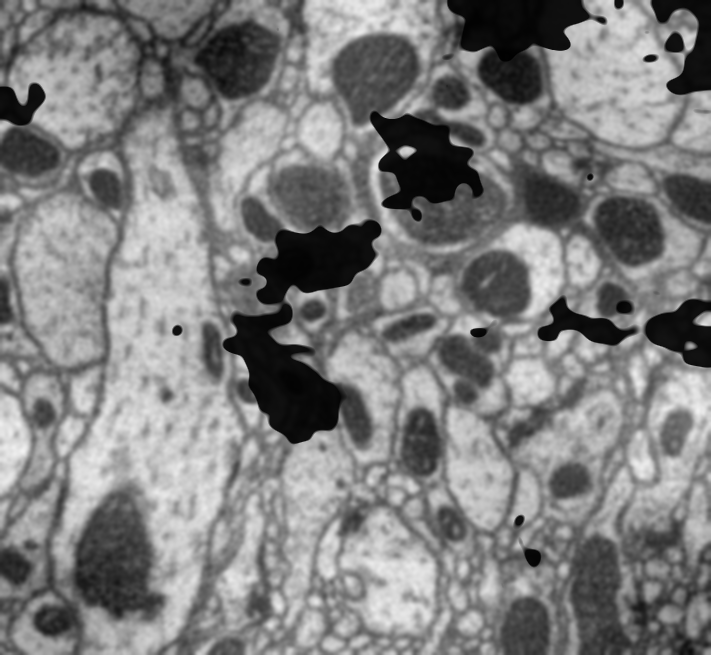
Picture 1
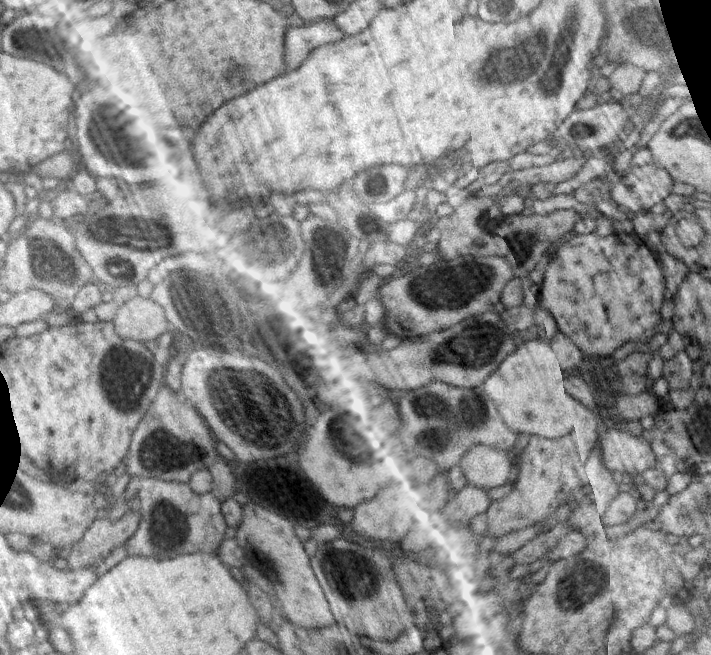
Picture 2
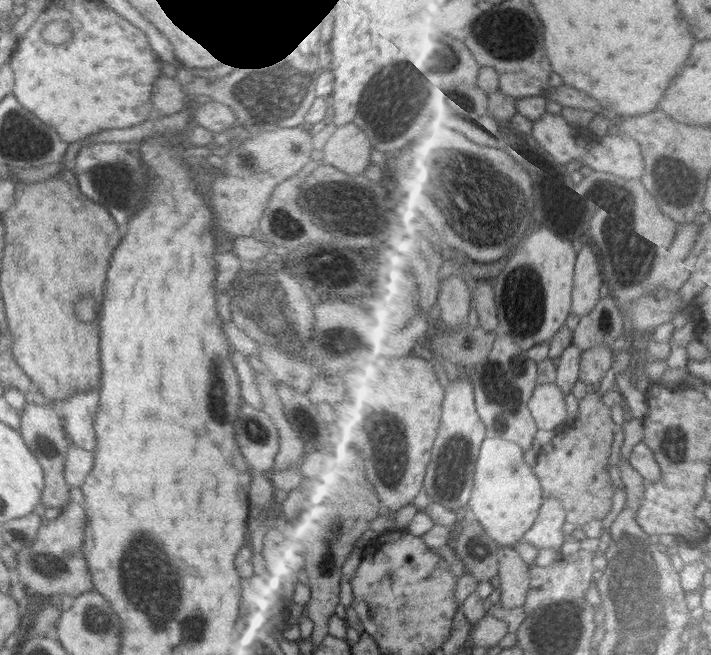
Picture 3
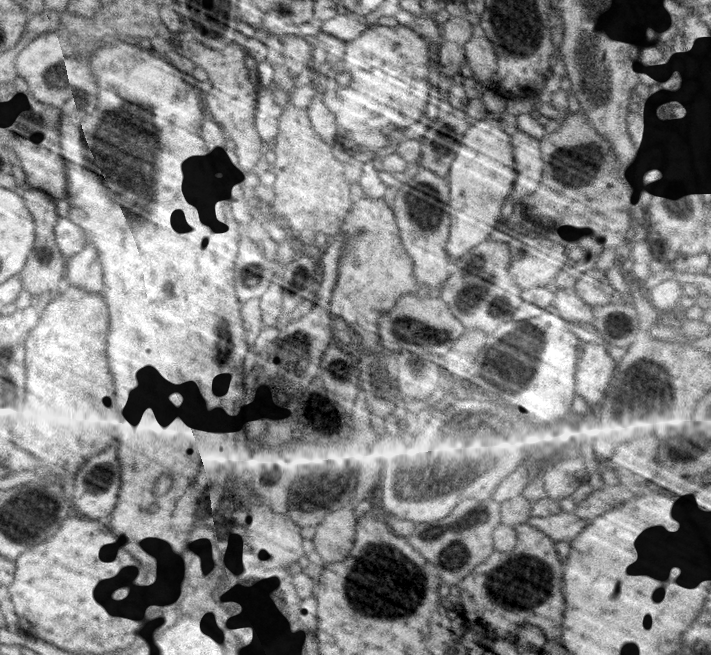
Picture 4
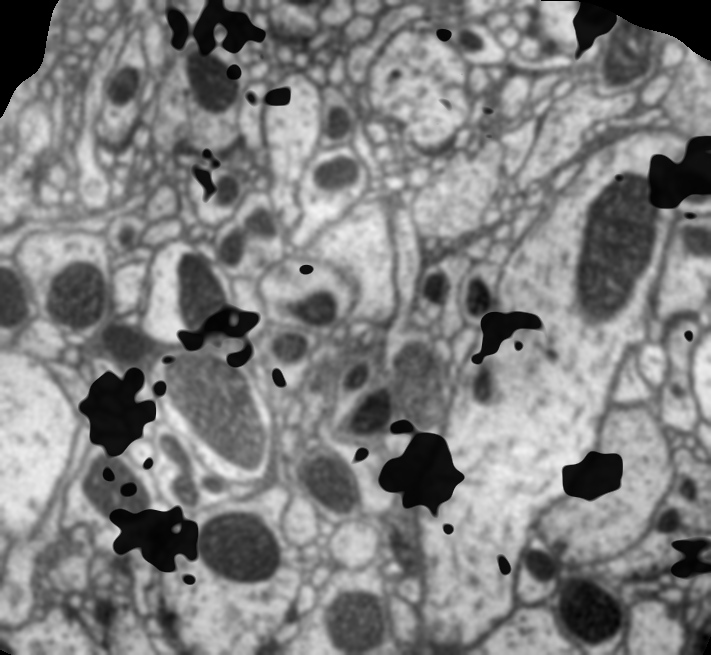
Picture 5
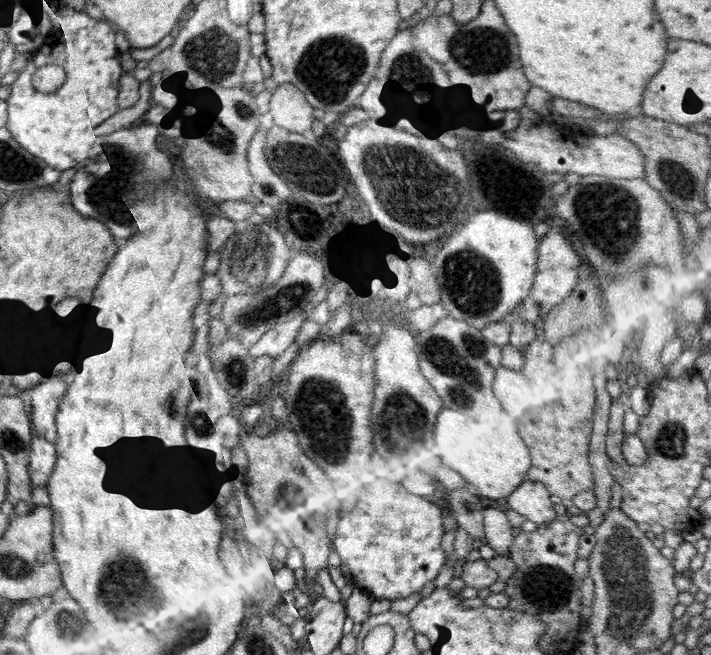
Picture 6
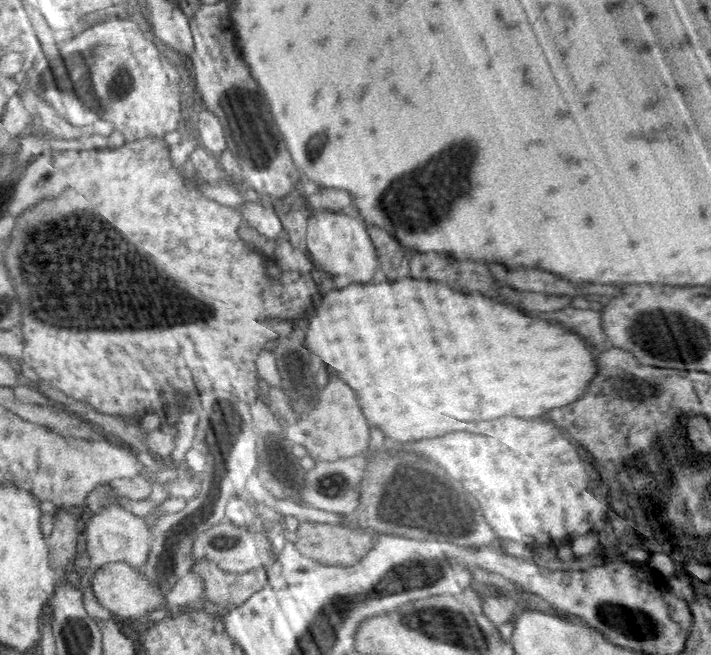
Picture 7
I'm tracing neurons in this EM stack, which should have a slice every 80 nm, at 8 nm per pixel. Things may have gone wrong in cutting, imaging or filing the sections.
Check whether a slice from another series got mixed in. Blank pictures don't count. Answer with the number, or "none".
7

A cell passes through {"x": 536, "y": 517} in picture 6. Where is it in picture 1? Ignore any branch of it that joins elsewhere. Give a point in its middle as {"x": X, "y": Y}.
{"x": 526, "y": 504}

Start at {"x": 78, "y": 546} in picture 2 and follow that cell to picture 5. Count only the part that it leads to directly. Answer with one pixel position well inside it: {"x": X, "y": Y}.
{"x": 69, "y": 573}

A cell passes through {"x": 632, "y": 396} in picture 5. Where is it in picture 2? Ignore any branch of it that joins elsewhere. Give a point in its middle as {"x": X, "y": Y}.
{"x": 300, "y": 41}

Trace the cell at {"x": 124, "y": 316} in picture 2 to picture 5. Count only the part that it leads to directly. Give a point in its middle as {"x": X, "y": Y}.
{"x": 300, "y": 526}

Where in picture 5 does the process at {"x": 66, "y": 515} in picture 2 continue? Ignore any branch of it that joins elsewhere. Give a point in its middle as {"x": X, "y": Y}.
{"x": 126, "y": 640}

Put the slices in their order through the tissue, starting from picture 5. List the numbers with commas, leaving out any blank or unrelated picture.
5, 4, 1, 3, 6, 2

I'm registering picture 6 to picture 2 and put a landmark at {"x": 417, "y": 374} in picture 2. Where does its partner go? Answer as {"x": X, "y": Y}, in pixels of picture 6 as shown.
{"x": 406, "y": 353}

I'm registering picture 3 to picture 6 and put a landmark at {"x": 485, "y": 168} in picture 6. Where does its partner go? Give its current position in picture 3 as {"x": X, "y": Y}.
{"x": 538, "y": 180}

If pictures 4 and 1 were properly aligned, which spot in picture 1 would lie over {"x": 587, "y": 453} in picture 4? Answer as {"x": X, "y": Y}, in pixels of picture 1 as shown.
{"x": 588, "y": 186}

